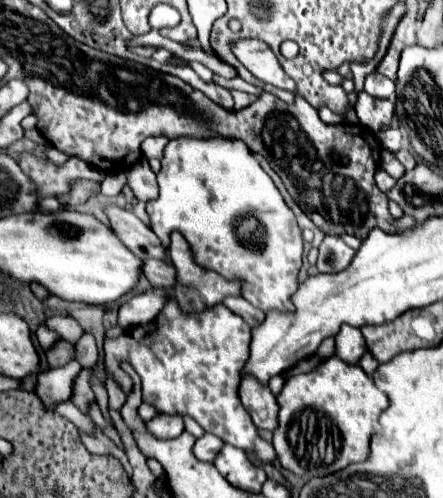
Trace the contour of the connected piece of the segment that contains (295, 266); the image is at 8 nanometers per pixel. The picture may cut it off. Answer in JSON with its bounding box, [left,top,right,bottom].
[147,136,303,310]

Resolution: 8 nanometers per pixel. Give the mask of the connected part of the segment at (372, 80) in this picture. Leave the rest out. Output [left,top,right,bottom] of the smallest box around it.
[365,72,395,98]

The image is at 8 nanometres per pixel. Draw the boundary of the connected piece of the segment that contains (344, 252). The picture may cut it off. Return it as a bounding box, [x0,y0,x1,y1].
[317,236,355,272]

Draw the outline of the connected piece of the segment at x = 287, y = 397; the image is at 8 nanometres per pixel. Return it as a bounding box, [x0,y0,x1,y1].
[273,356,389,480]

